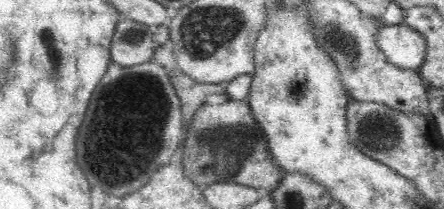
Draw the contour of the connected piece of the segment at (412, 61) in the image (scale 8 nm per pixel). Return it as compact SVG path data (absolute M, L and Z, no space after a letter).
M405 22L397 25L382 25L375 36L378 48L387 56L387 60L394 66L406 70L417 70L425 61L427 51L425 38L412 30Z

